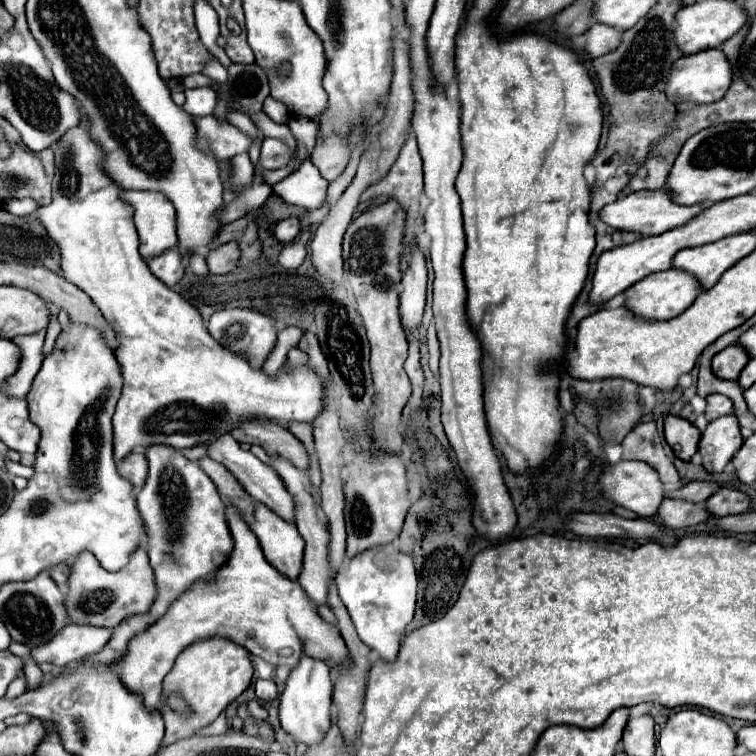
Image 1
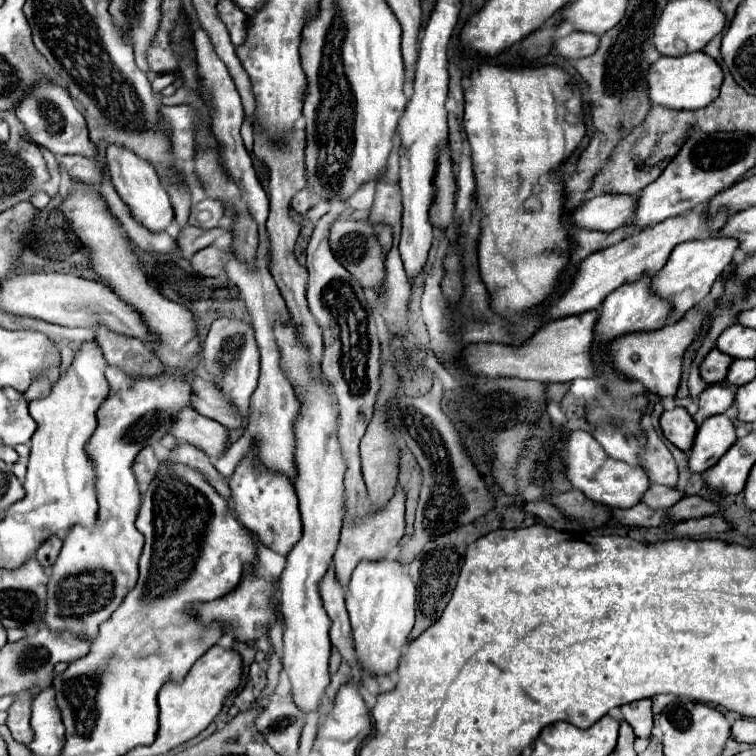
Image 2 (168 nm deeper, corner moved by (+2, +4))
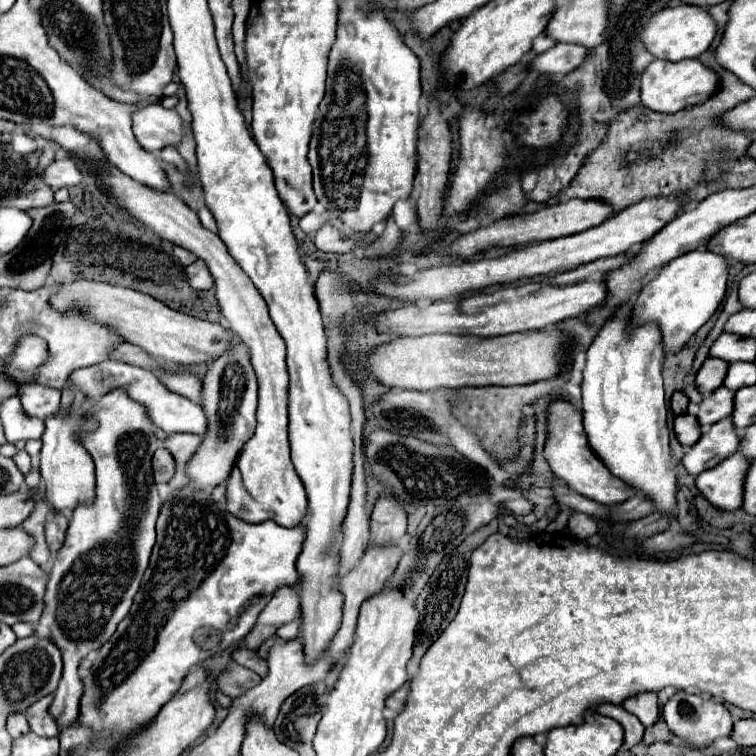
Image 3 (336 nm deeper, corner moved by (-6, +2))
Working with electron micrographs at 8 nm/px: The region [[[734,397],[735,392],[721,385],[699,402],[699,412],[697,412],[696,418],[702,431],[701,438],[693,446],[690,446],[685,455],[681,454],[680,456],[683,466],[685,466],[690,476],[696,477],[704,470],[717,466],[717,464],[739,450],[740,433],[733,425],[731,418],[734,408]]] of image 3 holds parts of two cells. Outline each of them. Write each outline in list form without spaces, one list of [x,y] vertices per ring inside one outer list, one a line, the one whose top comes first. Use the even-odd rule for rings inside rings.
[[[722,385],[703,397],[703,400],[698,404],[699,412],[696,414],[702,433],[709,431],[716,422],[731,417],[734,397],[735,392]]]
[[[731,417],[724,418],[711,426],[701,438],[690,446],[680,460],[690,476],[696,477],[704,470],[709,470],[732,456],[739,450],[740,433],[735,428]]]

